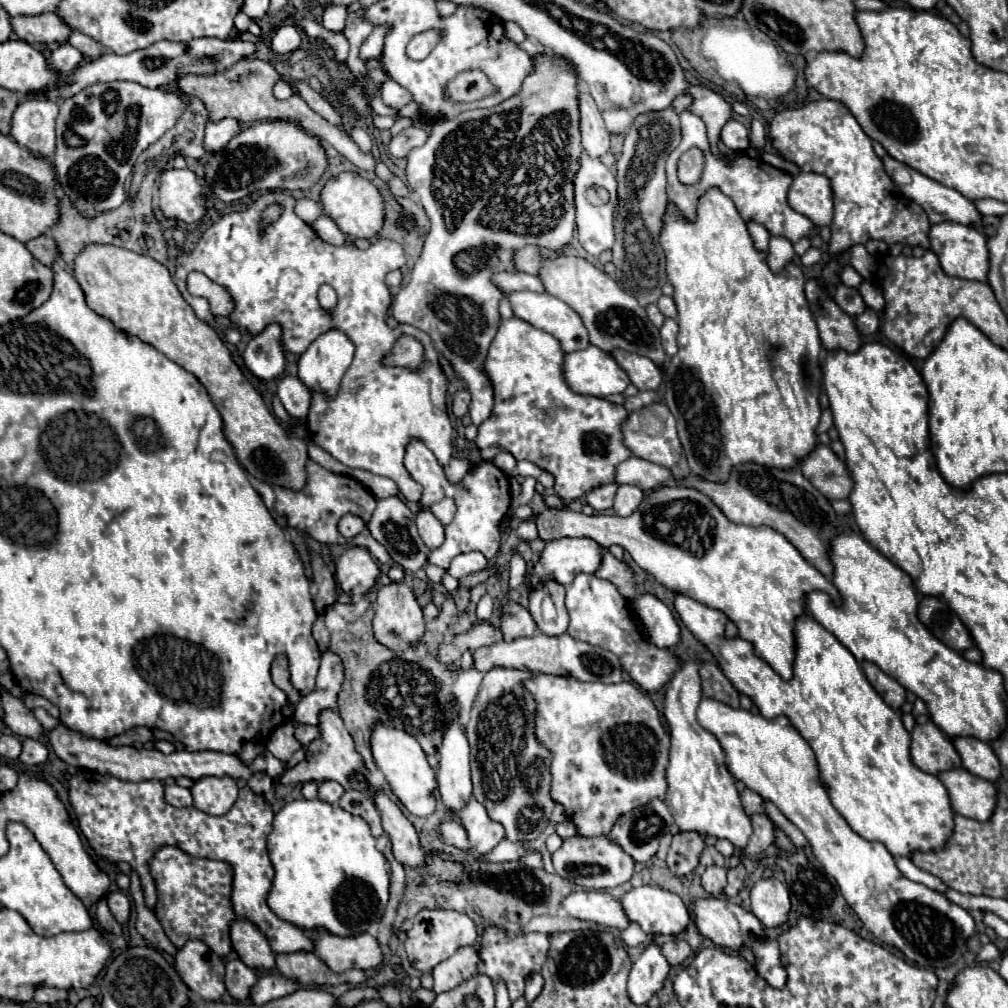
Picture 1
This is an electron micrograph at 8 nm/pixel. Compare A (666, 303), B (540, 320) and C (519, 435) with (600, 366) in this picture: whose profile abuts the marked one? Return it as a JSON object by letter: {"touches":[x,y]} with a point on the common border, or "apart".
{"A":"apart","B":{"touches":[578,349]},"C":{"touches":[569,386]}}

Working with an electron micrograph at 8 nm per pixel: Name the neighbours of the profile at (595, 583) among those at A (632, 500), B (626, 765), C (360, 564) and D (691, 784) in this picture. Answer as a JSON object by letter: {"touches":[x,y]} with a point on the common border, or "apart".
{"A":"apart","B":{"touches":[638,686]},"C":"apart","D":{"touches":[676,673]}}

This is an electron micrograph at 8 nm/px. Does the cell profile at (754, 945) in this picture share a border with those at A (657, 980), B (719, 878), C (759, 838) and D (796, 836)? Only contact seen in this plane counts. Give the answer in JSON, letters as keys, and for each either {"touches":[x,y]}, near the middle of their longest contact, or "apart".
{"A":"apart","B":{"touches":[714,895]},"C":"apart","D":"apart"}

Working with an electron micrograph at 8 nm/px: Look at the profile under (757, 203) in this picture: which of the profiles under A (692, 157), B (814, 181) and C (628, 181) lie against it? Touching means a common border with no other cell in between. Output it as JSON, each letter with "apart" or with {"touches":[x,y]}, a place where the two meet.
{"A":{"touches":[701,172]},"B":{"touches":[794,209]},"C":{"touches":[669,156]}}

